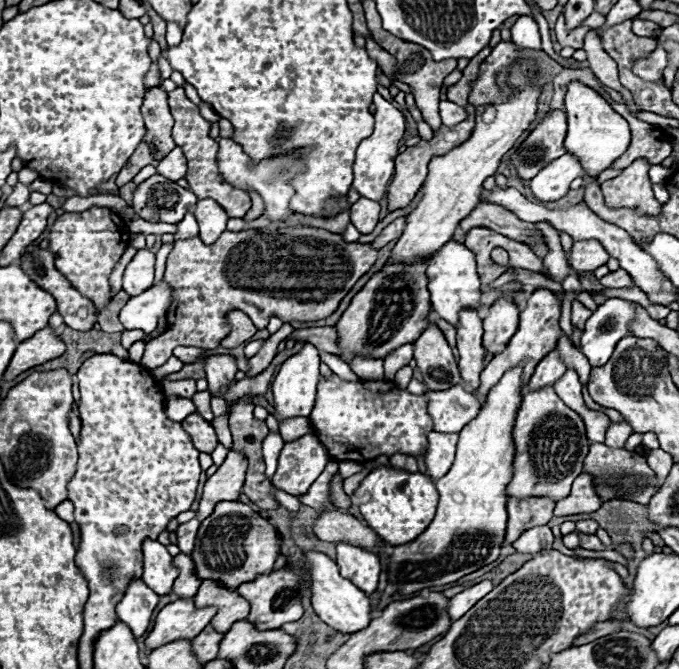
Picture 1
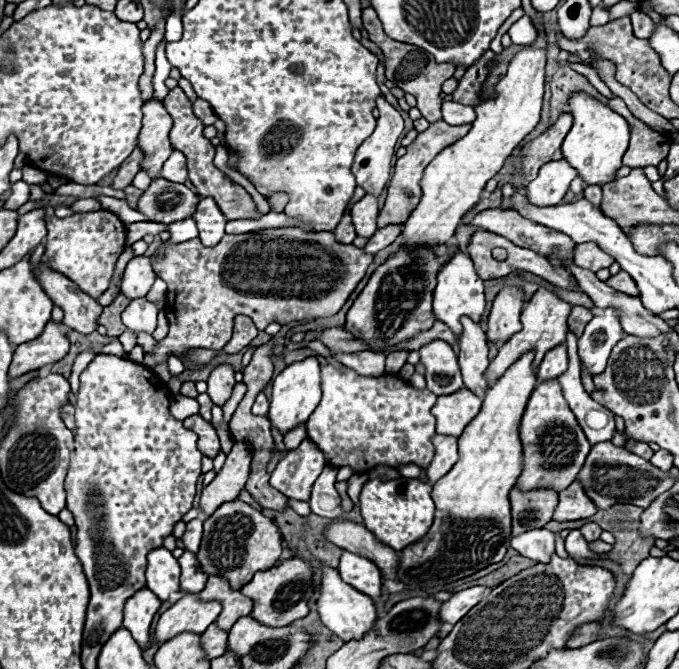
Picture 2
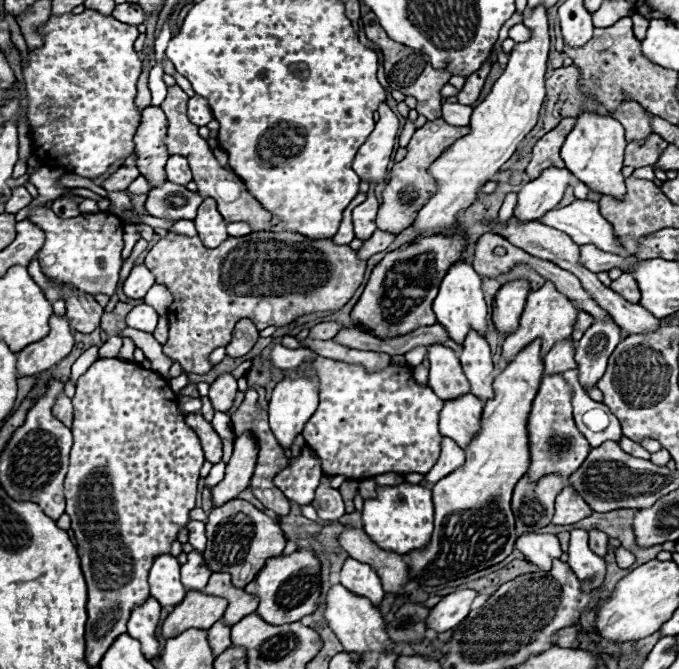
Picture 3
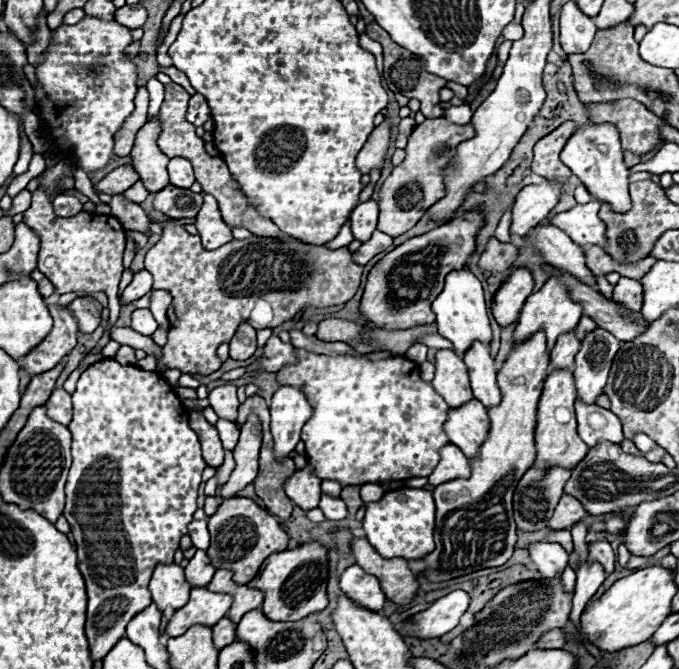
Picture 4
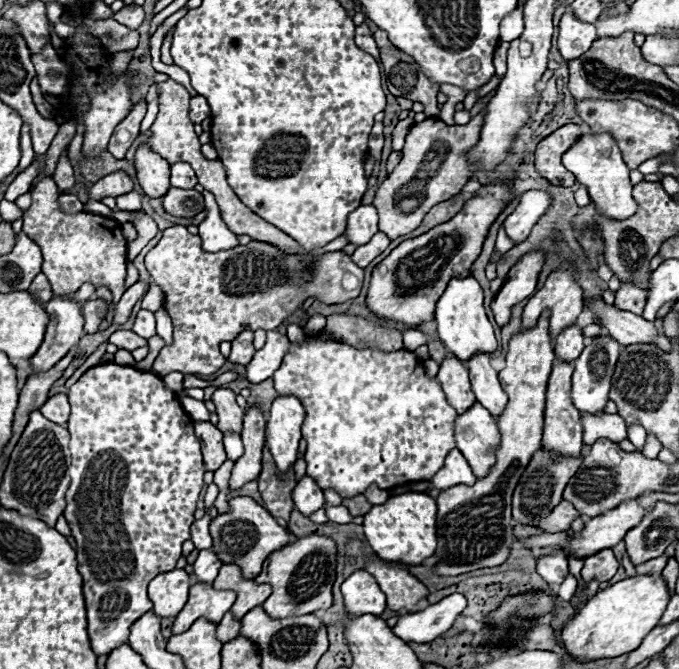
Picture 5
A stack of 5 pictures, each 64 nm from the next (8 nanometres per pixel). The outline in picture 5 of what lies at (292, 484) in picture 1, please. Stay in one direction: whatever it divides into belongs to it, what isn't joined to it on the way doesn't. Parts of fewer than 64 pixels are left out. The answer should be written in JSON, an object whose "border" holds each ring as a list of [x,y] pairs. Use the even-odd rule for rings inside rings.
{"border":[[[304,476],[296,488],[292,490],[292,498],[294,498],[294,506],[296,510],[300,510],[304,516],[312,516],[316,510],[320,510],[324,506],[324,496],[322,490],[316,486],[316,482],[308,476]]]}

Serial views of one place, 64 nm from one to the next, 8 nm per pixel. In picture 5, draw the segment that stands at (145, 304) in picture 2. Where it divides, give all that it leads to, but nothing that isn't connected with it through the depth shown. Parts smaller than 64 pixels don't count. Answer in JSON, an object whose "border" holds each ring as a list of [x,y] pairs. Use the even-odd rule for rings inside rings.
{"border":[[[140,310],[138,316],[136,316],[136,322],[134,322],[134,328],[132,328],[138,336],[142,338],[150,338],[156,334],[156,318],[154,318],[154,312],[148,312],[148,310]]]}

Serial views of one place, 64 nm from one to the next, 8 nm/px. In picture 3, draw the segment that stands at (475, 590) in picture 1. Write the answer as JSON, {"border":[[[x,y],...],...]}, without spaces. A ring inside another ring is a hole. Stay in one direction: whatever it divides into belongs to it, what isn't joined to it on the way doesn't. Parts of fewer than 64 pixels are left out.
{"border":[[[456,590],[444,596],[428,614],[428,630],[440,634],[456,628],[468,616],[474,598],[474,590]]]}

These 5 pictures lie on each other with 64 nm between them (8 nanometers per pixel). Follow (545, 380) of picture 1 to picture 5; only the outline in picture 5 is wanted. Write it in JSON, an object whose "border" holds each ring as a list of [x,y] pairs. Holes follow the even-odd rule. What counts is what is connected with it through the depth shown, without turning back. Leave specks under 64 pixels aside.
{"border":[[[572,324],[560,332],[556,338],[556,360],[562,362],[574,362],[580,356],[580,350],[584,350],[584,336],[582,328],[578,324]]]}

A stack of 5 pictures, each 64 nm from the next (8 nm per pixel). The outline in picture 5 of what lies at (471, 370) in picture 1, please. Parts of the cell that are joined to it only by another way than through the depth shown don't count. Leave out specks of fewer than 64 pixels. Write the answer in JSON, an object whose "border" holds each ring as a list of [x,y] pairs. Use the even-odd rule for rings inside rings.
{"border":[[[476,354],[472,360],[468,360],[468,370],[470,370],[470,382],[472,382],[472,392],[476,394],[476,400],[494,418],[498,418],[504,412],[508,396],[504,394],[496,378],[498,372],[490,366],[490,356]]]}

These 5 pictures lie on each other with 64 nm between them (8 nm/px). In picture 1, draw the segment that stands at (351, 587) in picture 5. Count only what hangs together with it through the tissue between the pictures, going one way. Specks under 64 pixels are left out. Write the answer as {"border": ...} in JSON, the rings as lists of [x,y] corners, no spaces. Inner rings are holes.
{"border":[[[340,542],[336,550],[340,574],[344,574],[344,578],[348,578],[350,582],[356,582],[356,586],[360,586],[360,590],[364,590],[366,594],[374,594],[378,588],[380,574],[378,556],[364,548],[356,548],[344,542]]]}

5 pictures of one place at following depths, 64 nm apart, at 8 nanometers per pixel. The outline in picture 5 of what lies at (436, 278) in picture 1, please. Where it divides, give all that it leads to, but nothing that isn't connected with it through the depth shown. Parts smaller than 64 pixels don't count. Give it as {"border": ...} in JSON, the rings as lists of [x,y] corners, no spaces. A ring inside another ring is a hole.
{"border":[[[472,276],[462,280],[458,278],[450,280],[444,296],[436,304],[436,322],[440,340],[454,358],[460,358],[460,362],[468,362],[468,358],[472,358],[472,354],[476,352],[492,356],[498,348],[494,328],[484,310],[484,292]]]}

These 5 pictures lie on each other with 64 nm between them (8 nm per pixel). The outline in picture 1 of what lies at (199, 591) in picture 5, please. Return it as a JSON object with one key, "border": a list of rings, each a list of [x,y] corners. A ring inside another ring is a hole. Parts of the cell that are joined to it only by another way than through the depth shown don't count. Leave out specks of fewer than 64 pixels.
{"border":[[[180,598],[170,602],[156,616],[152,632],[146,636],[146,646],[150,650],[174,642],[176,638],[196,638],[216,616],[216,608],[196,608],[192,598]]]}

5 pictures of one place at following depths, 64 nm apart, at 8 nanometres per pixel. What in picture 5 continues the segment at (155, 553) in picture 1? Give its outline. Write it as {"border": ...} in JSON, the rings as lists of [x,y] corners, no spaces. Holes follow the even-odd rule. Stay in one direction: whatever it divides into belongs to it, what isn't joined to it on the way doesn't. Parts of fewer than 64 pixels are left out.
{"border":[[[176,568],[172,572],[156,576],[148,586],[150,600],[154,602],[154,612],[160,618],[176,616],[186,604],[188,588],[190,588],[190,582],[184,570]]]}

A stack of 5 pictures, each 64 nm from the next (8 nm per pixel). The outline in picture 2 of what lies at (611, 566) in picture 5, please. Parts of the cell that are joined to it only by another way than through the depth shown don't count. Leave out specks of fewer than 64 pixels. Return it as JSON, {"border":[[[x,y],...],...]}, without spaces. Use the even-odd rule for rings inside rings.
{"border":[[[584,524],[584,526],[580,528],[580,532],[584,534],[584,538],[586,538],[588,542],[596,542],[596,540],[600,540],[602,528],[600,528],[598,524]]]}

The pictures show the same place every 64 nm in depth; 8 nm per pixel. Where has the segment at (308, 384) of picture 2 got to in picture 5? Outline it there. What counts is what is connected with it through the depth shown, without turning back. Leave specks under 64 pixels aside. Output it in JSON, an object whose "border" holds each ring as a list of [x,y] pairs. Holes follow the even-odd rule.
{"border":[[[278,396],[266,424],[268,448],[280,474],[288,472],[298,460],[298,442],[302,438],[302,422],[306,418],[304,406],[294,396]]]}

